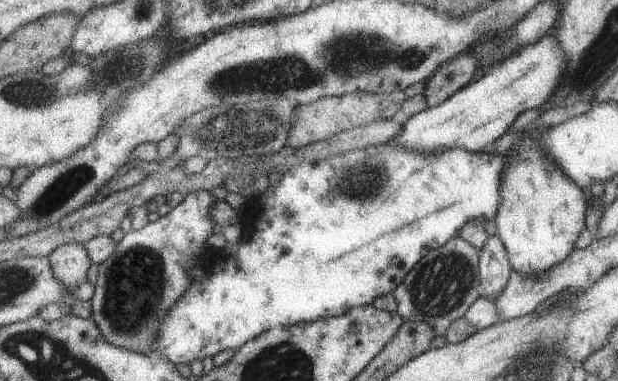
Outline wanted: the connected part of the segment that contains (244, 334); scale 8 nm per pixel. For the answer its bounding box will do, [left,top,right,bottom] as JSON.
[150,144,508,363]

